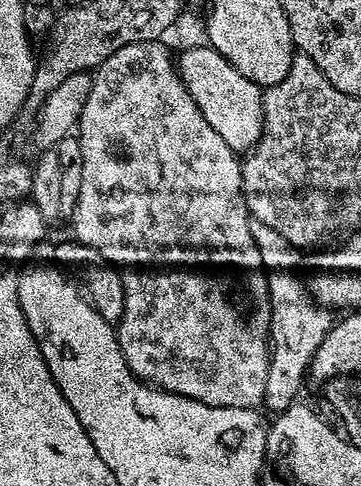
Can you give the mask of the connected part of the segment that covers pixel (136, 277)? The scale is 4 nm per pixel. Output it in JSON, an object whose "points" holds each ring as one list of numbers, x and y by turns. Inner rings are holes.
{"points":[[133,42,120,47,108,60,104,60,93,71,92,92,88,92,88,100,78,118,76,136,80,140,80,153,84,155,84,177,80,179,80,196,76,200,76,208,72,225,73,237,84,243,88,248,96,248,112,266,118,267,124,284,124,312,122,319,116,324,118,343,124,352,124,360,128,368,137,378,157,386,160,390,167,390,170,394,188,396,192,400,200,400,204,404,223,406,224,408,261,407,266,401,266,385,270,371,270,347,268,335,270,332,270,300,268,297,268,278,264,273,254,274,250,278,250,298,254,307,247,312,246,318,234,307,232,299,226,295,226,290,214,278,198,271,198,266,235,266,238,270,263,269,260,248,256,248,256,240,252,240,250,227,250,212,246,208,246,197,242,191,242,163,239,155,224,139,212,129,212,124,204,120,204,112,196,108,196,100,188,92,178,74,175,55,157,42]]}

